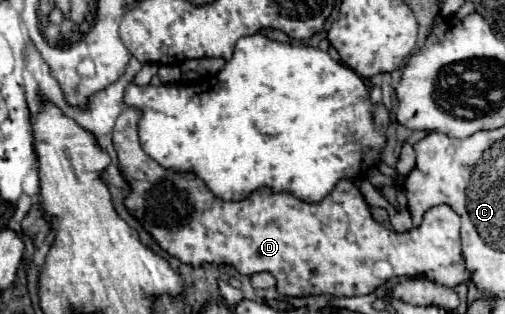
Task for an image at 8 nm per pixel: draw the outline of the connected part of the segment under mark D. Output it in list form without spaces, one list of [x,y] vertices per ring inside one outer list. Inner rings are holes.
[[[127,108],[127,116],[119,116],[113,128],[113,146],[119,158],[119,170],[127,184],[131,186],[125,208],[133,218],[141,220],[143,228],[155,238],[155,242],[175,256],[177,260],[201,266],[201,264],[231,264],[241,274],[257,274],[271,272],[277,280],[277,290],[287,296],[307,296],[307,294],[329,294],[329,296],[365,296],[375,292],[377,278],[373,276],[373,264],[379,260],[387,260],[393,266],[395,276],[421,276],[435,280],[443,286],[459,286],[471,280],[471,272],[465,266],[461,254],[461,238],[459,238],[459,216],[449,206],[435,206],[424,215],[421,226],[409,232],[393,232],[383,228],[373,220],[367,202],[363,200],[359,188],[351,180],[339,180],[329,196],[321,202],[305,202],[293,196],[291,192],[271,192],[269,188],[255,190],[249,198],[239,202],[227,202],[215,196],[207,184],[195,176],[193,172],[177,172],[171,168],[163,168],[153,158],[149,158],[139,146],[139,132],[135,114],[137,108]]]

